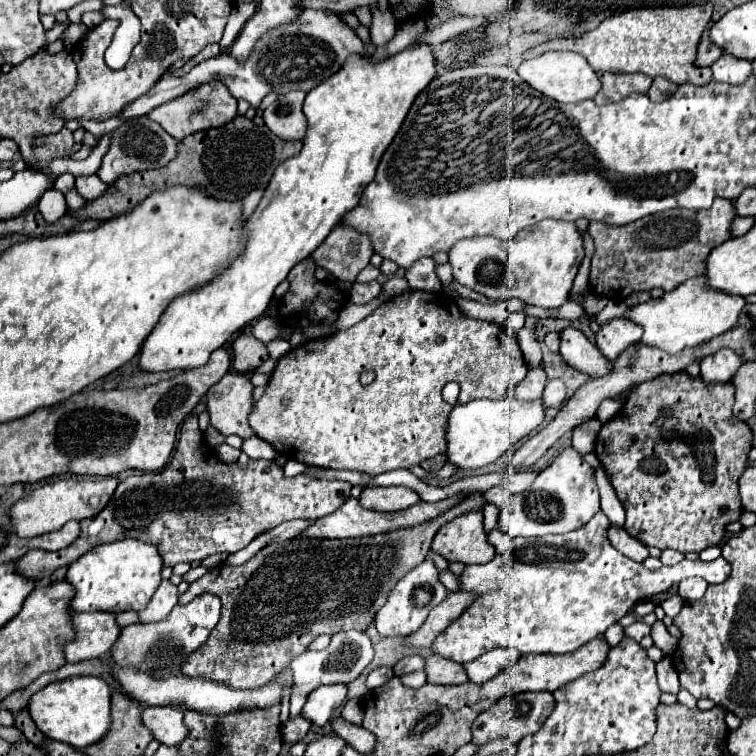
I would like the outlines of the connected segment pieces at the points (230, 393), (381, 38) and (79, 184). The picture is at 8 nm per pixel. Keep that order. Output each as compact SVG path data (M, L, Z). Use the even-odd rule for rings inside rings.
M230 371L206 393L210 423L222 435L238 435L242 439L254 437L248 425L248 415L254 411L252 391L254 385L250 383L250 375Z
M370 7L370 11L372 11L372 25L370 25L372 43L374 47L386 45L396 33L396 19L388 9L380 11L378 7Z
M82 175L82 177L76 177L76 189L78 189L78 193L80 193L86 201L92 201L92 199L100 197L107 188L108 185L102 183L96 175Z

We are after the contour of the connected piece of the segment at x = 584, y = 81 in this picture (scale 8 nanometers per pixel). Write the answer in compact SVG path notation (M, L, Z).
M548 51L540 57L528 59L518 67L518 75L534 89L544 93L550 99L560 103L578 103L584 99L592 99L600 89L600 79L596 77L594 69L584 61L584 57L570 53L570 51Z

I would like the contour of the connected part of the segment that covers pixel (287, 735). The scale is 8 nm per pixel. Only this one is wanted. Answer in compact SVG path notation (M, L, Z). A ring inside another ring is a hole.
M298 715L298 717L294 717L294 719L286 719L284 723L282 723L282 737L284 737L284 741L286 743L298 743L298 741L302 741L304 739L304 735L308 733L308 729L310 729L310 721L306 719L306 717L302 717L302 715Z

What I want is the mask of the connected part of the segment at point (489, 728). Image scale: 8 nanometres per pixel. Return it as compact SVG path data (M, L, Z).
M538 691L538 693L518 693L518 695L510 695L510 697L502 697L498 699L488 711L480 713L480 717L474 721L472 725L472 735L474 735L474 743L476 745L484 745L492 739L498 737L506 737L510 735L510 739L514 743L518 743L520 739L524 739L526 735L536 733L544 719L552 713L554 709L554 695L550 691Z

